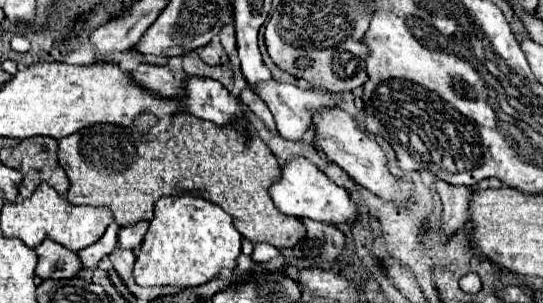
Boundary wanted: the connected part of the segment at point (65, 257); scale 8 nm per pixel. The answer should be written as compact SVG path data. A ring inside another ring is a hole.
M45 239L37 249L37 269L35 269L35 275L39 279L47 279L47 277L53 277L53 279L69 279L69 277L75 277L79 271L81 271L81 265L79 265L79 257L65 249L63 245L55 243L55 241L49 241Z

